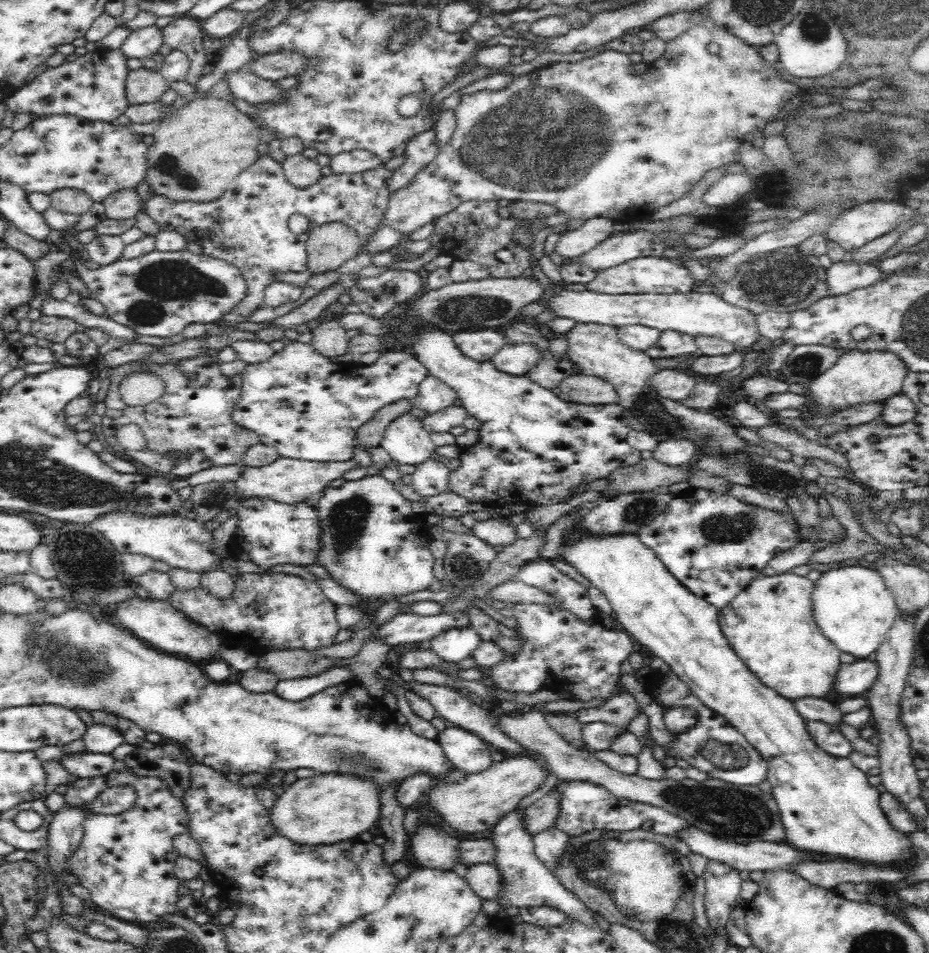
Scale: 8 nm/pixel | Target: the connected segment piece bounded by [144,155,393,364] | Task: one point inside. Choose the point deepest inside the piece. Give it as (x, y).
(247, 226)

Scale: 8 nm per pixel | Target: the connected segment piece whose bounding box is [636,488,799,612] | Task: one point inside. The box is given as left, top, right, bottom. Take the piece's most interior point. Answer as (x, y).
(714, 544)

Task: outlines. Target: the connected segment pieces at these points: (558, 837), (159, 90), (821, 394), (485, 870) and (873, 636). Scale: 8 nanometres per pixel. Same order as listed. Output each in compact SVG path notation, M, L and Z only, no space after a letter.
M554 827L547 828L533 836L534 854L554 877L559 860L568 843L568 835Z
M142 67L130 70L127 76L126 94L130 105L156 102L170 88L170 83L158 72Z
M846 349L826 372L809 384L808 401L824 408L832 408L835 412L855 406L854 404L882 402L884 398L901 392L907 374L905 363L889 350Z
M492 863L470 865L461 872L467 886L484 900L496 899L502 891L502 879L498 867Z
M850 562L837 569L823 572L814 582L811 594L814 621L841 652L857 659L871 658L874 650L886 639L898 614L896 600L880 573Z

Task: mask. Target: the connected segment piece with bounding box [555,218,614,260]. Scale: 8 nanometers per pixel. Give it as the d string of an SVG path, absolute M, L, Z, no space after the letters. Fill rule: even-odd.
M608 218L586 220L582 228L561 233L555 251L565 260L574 260L586 251L592 250L603 240L612 236L614 222Z

